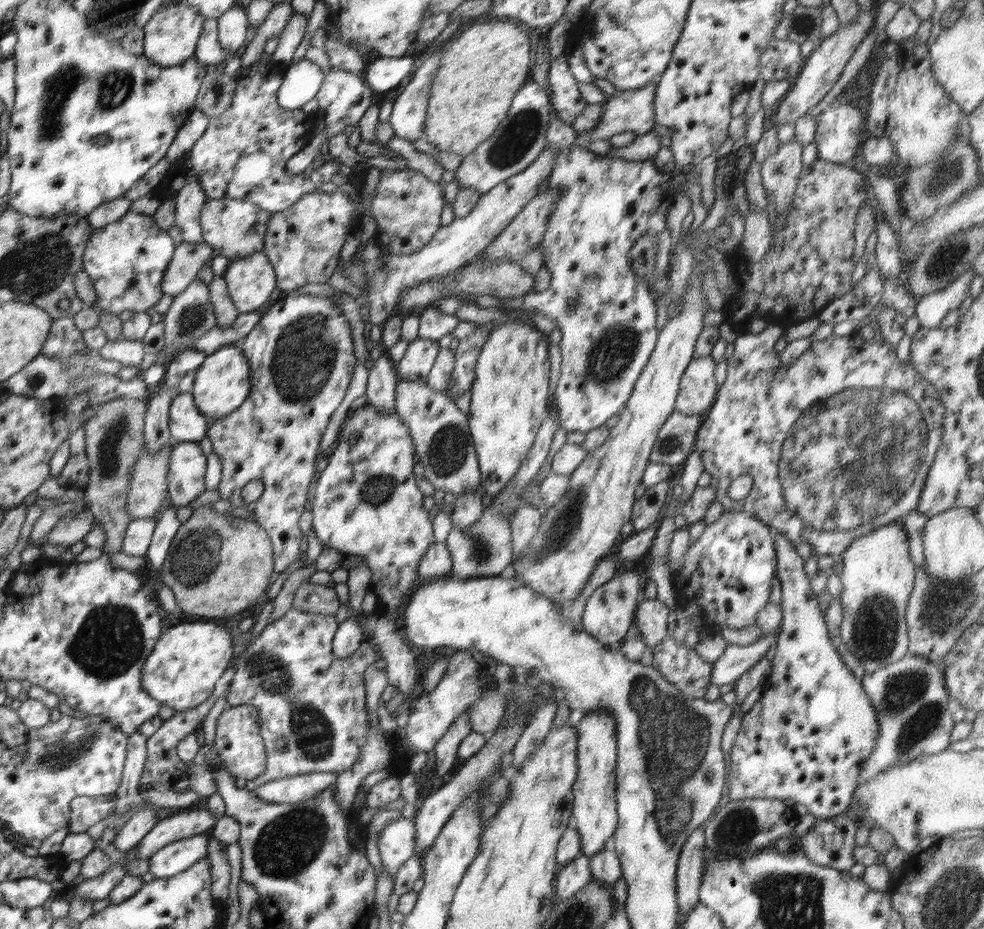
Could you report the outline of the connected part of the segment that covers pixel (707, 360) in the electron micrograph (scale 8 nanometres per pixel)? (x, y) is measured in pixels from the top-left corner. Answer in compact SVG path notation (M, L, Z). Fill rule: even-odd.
M710 354L692 359L679 382L675 410L685 415L700 415L715 401L718 384L715 381L716 363Z

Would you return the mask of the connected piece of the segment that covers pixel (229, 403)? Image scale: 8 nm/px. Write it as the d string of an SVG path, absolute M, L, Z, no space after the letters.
M230 344L216 350L203 360L196 372L191 393L194 404L204 416L219 419L236 410L246 400L250 387L248 359L243 355L242 348Z

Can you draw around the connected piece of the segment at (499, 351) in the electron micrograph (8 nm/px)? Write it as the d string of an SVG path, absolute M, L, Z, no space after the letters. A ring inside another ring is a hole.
M508 321L494 325L486 344L480 351L475 366L475 379L471 386L471 402L467 413L470 436L478 457L480 469L480 488L493 498L513 479L521 468L523 460L532 448L541 422L547 415L549 398L549 349L550 339L529 322Z

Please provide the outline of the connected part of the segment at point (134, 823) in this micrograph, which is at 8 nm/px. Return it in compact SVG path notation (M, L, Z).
M154 809L137 810L119 830L119 836L115 837L116 850L125 852L125 850L132 848L146 836L151 828L154 828L157 821Z

